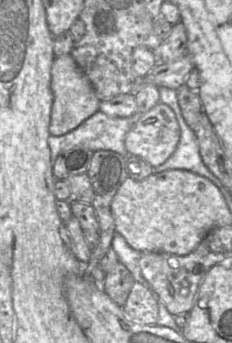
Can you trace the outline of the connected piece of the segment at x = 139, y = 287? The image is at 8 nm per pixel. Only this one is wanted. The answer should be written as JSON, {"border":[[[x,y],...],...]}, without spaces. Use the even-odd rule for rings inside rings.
{"border":[[[138,282],[134,283],[122,308],[131,320],[139,324],[157,325],[159,300],[150,288]]]}

